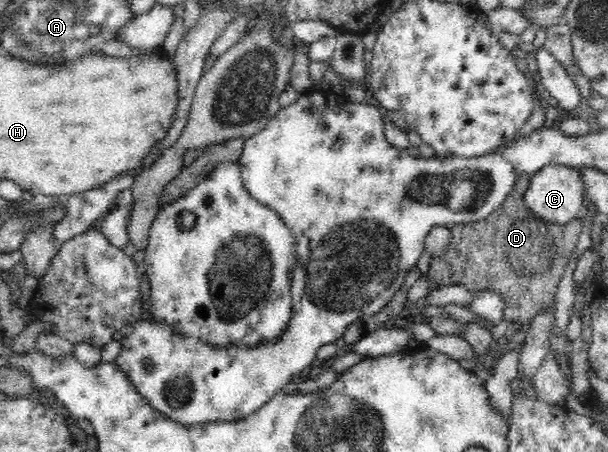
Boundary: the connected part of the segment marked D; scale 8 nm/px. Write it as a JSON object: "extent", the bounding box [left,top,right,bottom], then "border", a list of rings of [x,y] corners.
{"extent":[427,175,584,326],"border":[[[520,175],[514,181],[513,189],[506,195],[503,203],[484,220],[445,226],[450,230],[451,237],[447,249],[439,255],[430,257],[427,270],[430,290],[448,284],[466,285],[471,293],[492,288],[504,297],[504,319],[509,320],[511,326],[513,322],[521,324],[532,321],[540,312],[555,304],[554,293],[574,256],[580,234],[584,230],[584,219],[573,218],[566,224],[550,224],[524,208],[523,194],[530,177]]]}

